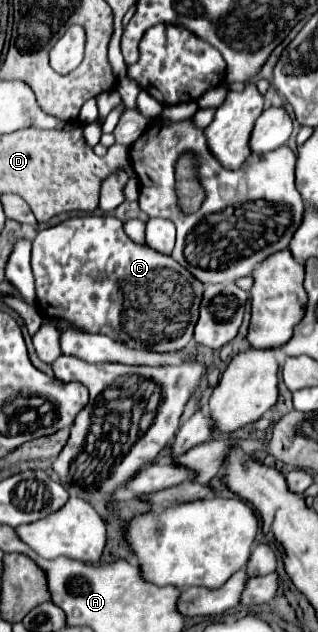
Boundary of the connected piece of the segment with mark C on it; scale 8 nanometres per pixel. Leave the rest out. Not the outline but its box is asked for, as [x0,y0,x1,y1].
[31,216,205,352]

